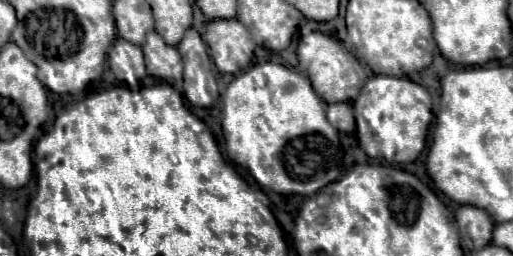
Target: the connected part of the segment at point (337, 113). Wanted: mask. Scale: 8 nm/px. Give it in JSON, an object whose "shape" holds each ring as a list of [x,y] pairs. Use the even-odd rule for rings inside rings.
{"shape":[[[333,103],[327,107],[327,119],[333,127],[337,127],[343,133],[355,131],[355,117],[349,103]]]}

